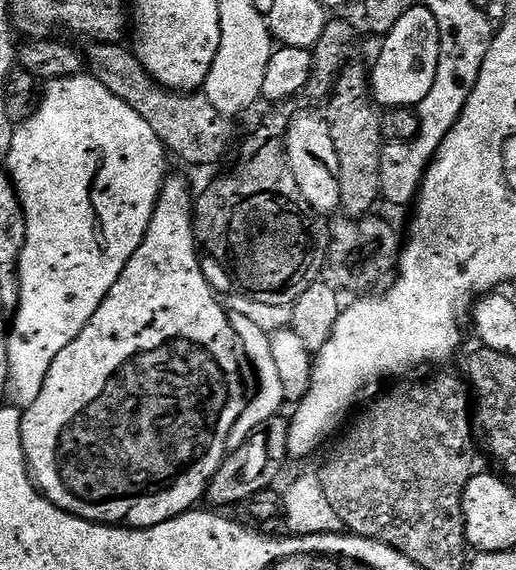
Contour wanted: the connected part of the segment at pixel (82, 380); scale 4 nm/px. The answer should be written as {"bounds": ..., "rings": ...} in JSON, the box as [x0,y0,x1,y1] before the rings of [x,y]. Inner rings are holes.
{"bounds":[21,173,247,530],"rings":[[[170,173],[161,186],[151,224],[143,236],[143,244],[139,244],[135,256],[127,260],[127,268],[123,268],[119,280],[115,280],[103,304],[95,308],[95,316],[87,320],[83,332],[79,332],[79,336],[75,336],[75,340],[71,340],[71,344],[67,344],[67,348],[63,348],[63,352],[55,356],[43,380],[43,392],[39,392],[35,404],[31,404],[31,408],[24,410],[21,415],[21,443],[25,461],[38,491],[51,504],[88,522],[100,522],[130,530],[146,530],[189,513],[200,503],[197,502],[200,498],[202,501],[206,497],[209,484],[215,472],[219,472],[227,453],[227,436],[245,407],[247,389],[245,390],[245,382],[241,379],[243,358],[239,353],[237,333],[233,331],[230,315],[219,301],[218,295],[208,286],[200,270],[199,247],[193,234],[194,205],[195,194],[194,191],[189,191],[188,180],[181,174]]]}

